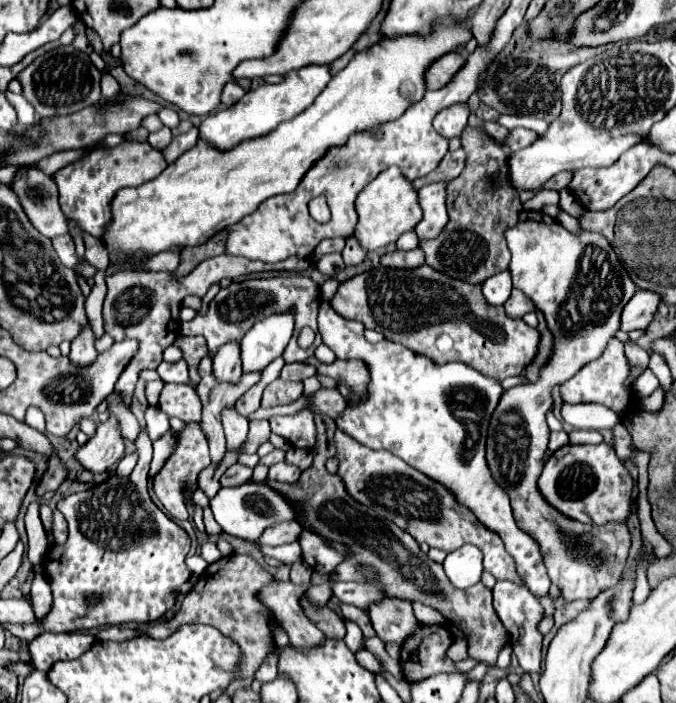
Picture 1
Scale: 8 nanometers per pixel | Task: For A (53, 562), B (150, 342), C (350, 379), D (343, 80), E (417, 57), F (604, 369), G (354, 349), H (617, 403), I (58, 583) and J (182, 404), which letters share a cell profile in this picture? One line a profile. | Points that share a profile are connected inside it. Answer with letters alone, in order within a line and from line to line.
A I
B
C
D E
F H
G
J

